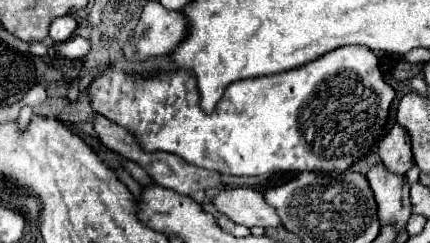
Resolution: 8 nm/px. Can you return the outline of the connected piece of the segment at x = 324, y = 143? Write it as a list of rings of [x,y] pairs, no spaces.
[[[342,46],[288,72],[246,78],[230,84],[212,114],[206,114],[200,104],[196,104],[200,94],[196,78],[188,70],[150,76],[110,70],[86,88],[86,96],[90,98],[92,110],[128,130],[146,152],[170,152],[184,158],[188,164],[210,168],[220,174],[260,176],[276,170],[316,170],[322,174],[346,170],[352,162],[366,156],[384,134],[394,90],[384,82],[378,58],[368,48]]]

